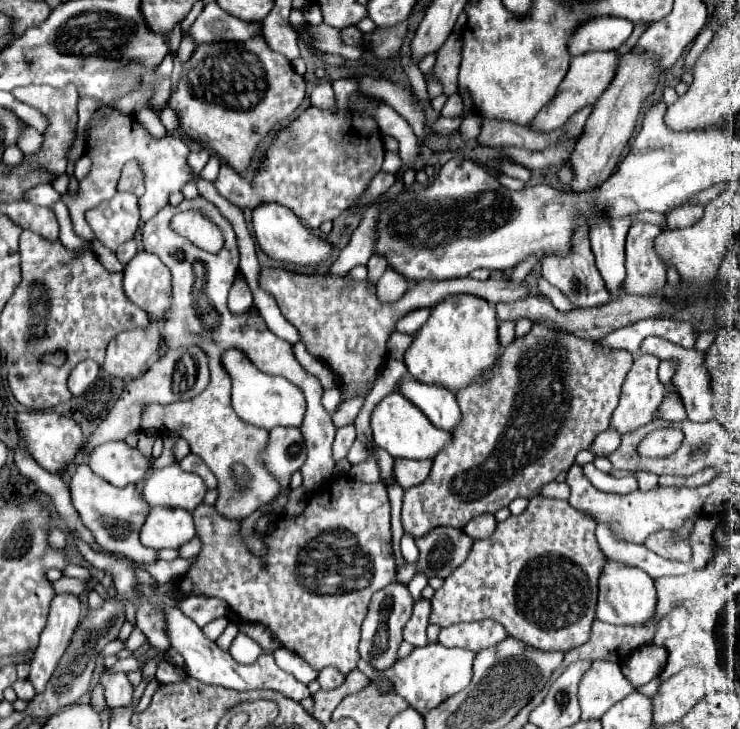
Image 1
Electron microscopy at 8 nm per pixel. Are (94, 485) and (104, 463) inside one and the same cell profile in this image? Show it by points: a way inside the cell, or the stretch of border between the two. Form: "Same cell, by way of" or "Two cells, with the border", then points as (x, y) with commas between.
Two cells, with the border (86, 461), (97, 475), (100, 475), (105, 481), (115, 485), (115, 487), (123, 488), (130, 484), (136, 484)

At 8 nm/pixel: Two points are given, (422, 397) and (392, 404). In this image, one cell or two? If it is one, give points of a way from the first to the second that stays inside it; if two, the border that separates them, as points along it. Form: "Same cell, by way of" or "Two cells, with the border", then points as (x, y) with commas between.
Two cells, with the border (400, 392), (413, 405), (421, 409), (435, 427), (452, 434)

